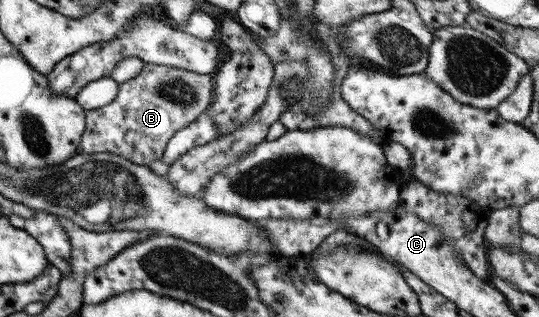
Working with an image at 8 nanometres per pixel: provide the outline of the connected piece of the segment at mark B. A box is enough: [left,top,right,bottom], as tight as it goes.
[78,64,213,167]

